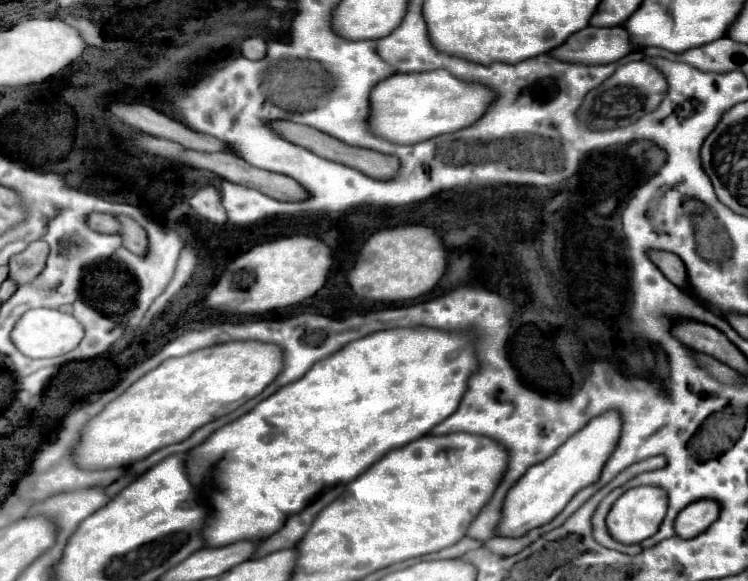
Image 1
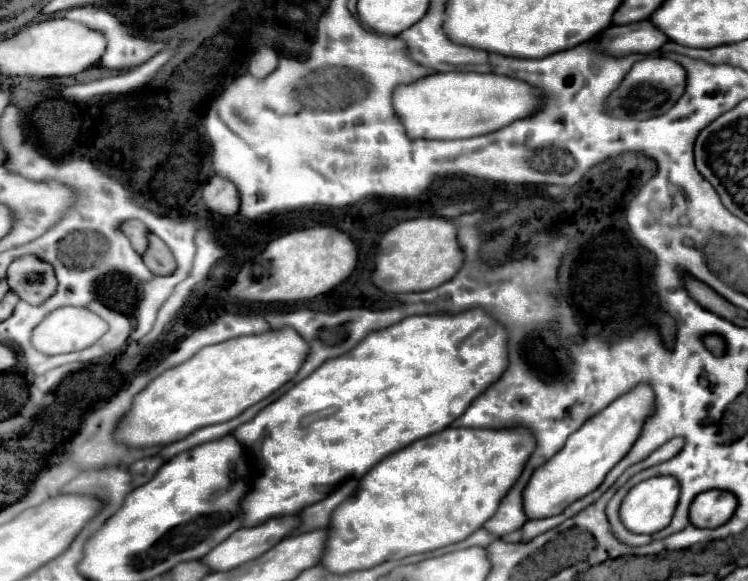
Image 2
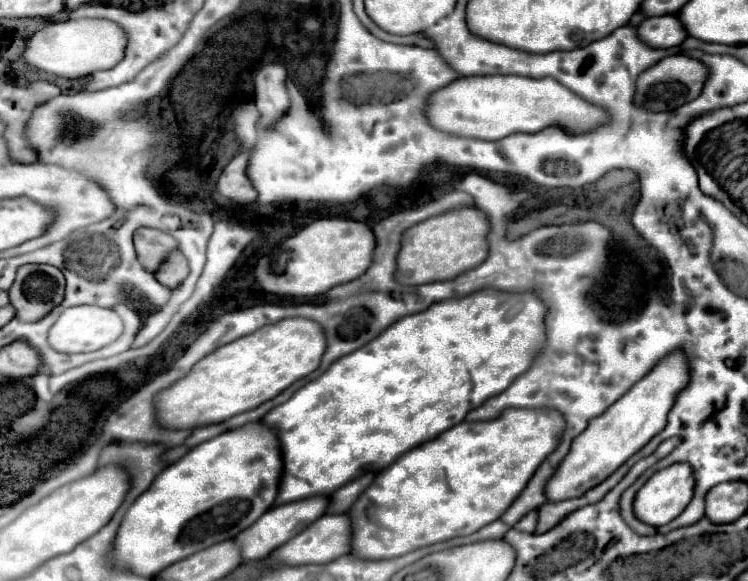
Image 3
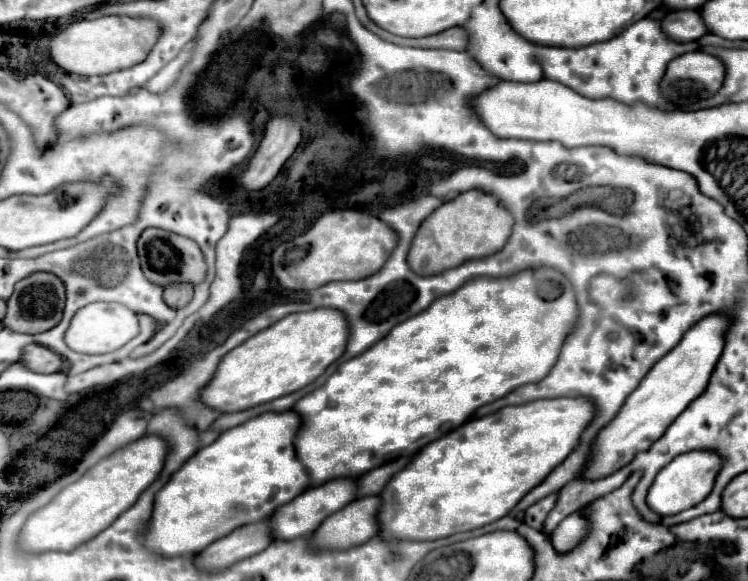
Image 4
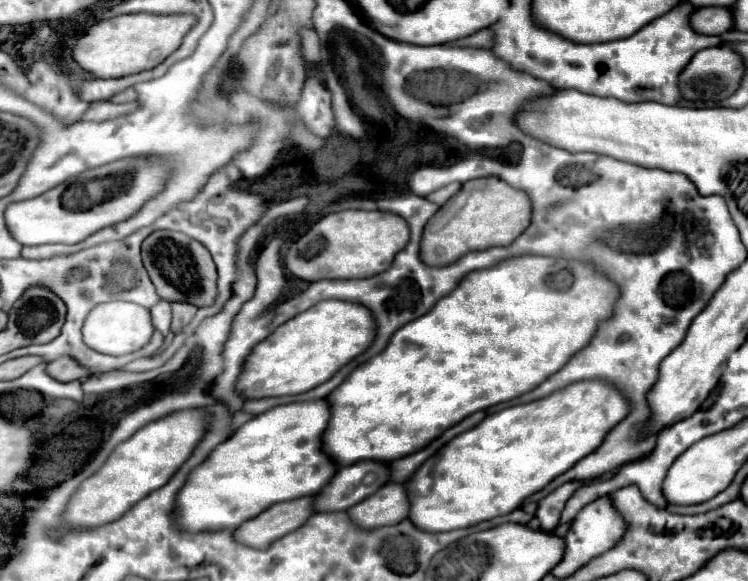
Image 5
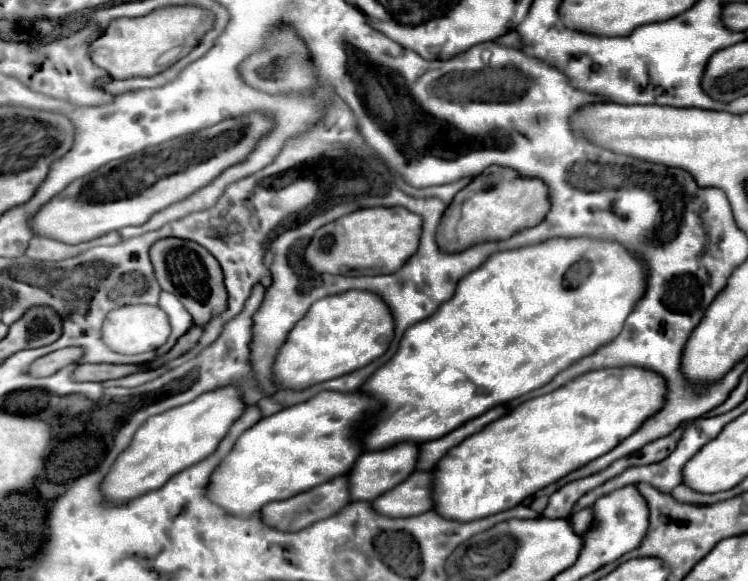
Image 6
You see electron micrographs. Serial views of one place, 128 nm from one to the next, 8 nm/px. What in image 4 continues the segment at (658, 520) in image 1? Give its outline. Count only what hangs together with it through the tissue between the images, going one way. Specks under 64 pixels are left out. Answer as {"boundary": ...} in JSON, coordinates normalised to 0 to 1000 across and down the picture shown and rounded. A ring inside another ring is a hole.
{"boundary":[[[925,775],[925,778],[914,778],[914,781],[904,785],[877,819],[877,826],[866,847],[869,874],[874,881],[880,881],[882,888],[898,888],[904,881],[912,881],[912,878],[920,878],[920,874],[936,867],[952,847],[965,799],[968,799],[968,792],[955,775]]]}

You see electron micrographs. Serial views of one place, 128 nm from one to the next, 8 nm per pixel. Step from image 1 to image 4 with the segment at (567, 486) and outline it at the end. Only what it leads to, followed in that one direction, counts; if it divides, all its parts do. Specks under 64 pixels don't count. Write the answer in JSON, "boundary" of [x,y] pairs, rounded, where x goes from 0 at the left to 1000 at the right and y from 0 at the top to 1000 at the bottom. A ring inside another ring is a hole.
{"boundary":[[[968,537],[941,544],[914,575],[904,599],[877,623],[856,664],[840,682],[829,713],[807,737],[807,744],[802,744],[797,785],[791,785],[786,795],[786,812],[781,812],[778,823],[797,826],[829,809],[829,802],[840,799],[848,781],[866,775],[872,761],[877,761],[890,744],[890,737],[922,699],[922,692],[928,692],[944,671],[955,630],[963,620],[976,558],[979,551]]]}

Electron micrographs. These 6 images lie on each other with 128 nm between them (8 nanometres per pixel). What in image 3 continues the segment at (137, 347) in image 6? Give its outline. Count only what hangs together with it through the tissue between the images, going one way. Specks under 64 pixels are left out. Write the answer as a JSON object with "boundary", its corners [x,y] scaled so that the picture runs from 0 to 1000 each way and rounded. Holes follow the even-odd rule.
{"boundary":[[[99,527],[99,530],[86,534],[80,551],[75,551],[64,585],[67,585],[70,599],[75,599],[78,606],[88,606],[88,609],[126,606],[126,602],[134,602],[134,599],[155,589],[163,571],[166,571],[166,554],[160,551],[160,544],[152,534],[134,530],[134,527]]]}

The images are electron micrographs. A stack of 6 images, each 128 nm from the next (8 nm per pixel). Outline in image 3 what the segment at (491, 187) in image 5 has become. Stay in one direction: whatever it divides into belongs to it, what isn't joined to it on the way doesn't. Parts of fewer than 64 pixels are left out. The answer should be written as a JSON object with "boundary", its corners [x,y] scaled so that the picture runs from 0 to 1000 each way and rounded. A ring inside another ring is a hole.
{"boundary":[[[618,355],[586,372],[578,372],[556,389],[545,392],[537,406],[537,427],[532,437],[532,485],[535,489],[570,489],[604,482],[615,468],[644,454],[652,441],[652,372],[636,355]]]}

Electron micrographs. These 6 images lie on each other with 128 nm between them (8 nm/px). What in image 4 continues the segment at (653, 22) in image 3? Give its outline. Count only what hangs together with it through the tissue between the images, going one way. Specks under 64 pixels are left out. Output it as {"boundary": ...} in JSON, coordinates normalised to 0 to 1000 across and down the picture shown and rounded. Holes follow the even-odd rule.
{"boundary":[[[901,17],[885,34],[885,52],[904,72],[933,69],[947,59],[947,48],[933,17]]]}

